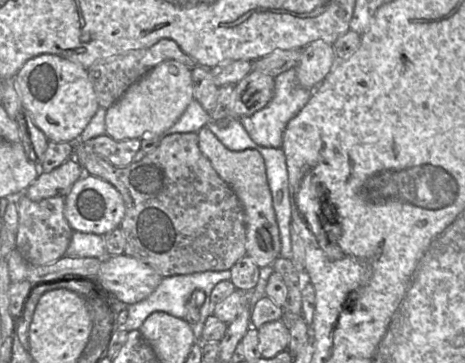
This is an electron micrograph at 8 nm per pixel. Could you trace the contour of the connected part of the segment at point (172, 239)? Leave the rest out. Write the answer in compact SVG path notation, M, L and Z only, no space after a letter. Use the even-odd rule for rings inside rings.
M175 133L171 135L163 134L160 138L159 146L152 152L146 154L141 160L135 161L126 167L116 167L108 161L91 153L83 143L74 145L73 157L89 175L101 178L112 184L122 195L125 204L125 215L119 226L126 237L126 247L124 254L134 257L150 267L152 267L161 277L174 275L196 274L206 271L225 271L241 258L246 256L246 225L243 206L232 190L232 188L218 175L209 159L199 148L199 138L197 133Z

